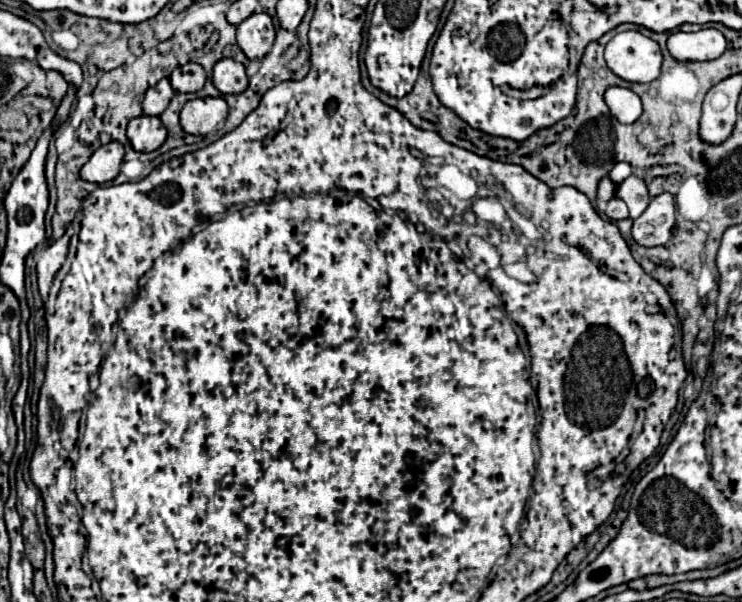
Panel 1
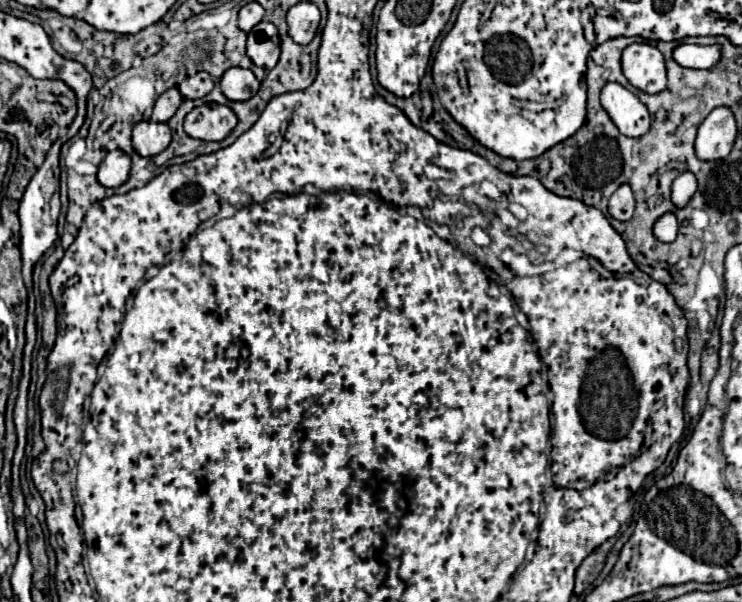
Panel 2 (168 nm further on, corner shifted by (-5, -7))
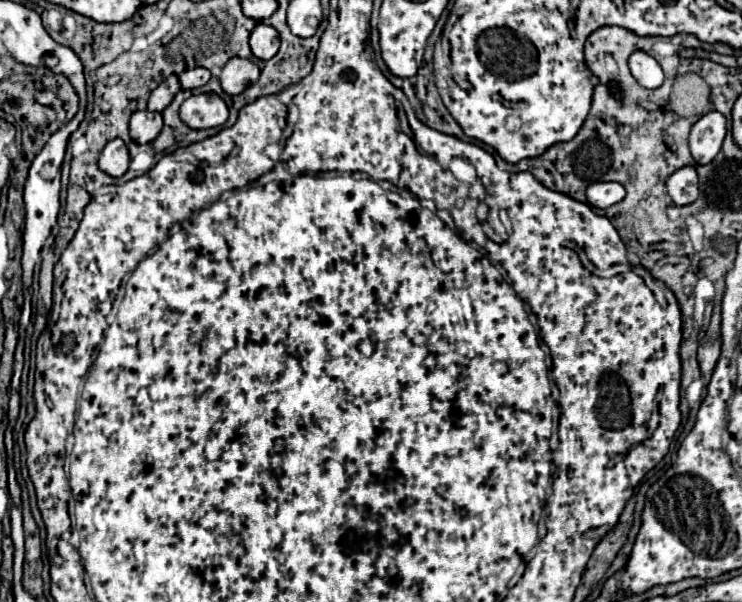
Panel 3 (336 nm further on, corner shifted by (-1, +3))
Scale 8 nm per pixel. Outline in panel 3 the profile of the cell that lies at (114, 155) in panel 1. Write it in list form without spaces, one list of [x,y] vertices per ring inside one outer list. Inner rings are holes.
[[[114,139],[106,143],[98,161],[100,169],[110,177],[122,177],[128,171],[128,163],[130,163],[130,157],[122,139]]]

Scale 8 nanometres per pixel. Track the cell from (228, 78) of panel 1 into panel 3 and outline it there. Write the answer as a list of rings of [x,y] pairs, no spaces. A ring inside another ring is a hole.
[[[232,57],[220,73],[220,83],[222,89],[228,95],[238,95],[244,89],[248,89],[248,85],[254,85],[258,81],[260,69],[258,65],[254,65],[250,59],[242,59],[242,57]]]

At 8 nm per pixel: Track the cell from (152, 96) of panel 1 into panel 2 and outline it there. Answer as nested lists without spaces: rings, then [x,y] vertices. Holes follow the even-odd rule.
[[[176,87],[164,91],[156,99],[154,113],[152,113],[152,121],[168,121],[178,111],[178,107],[182,105],[182,101],[184,101],[184,97],[180,95],[180,91]]]

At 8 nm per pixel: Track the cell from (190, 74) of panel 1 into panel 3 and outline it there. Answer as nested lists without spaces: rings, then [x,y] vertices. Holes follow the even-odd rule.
[[[196,67],[196,69],[190,69],[190,71],[184,71],[178,75],[180,79],[180,85],[182,89],[196,89],[196,87],[202,87],[210,81],[210,71],[204,69],[204,67]]]

